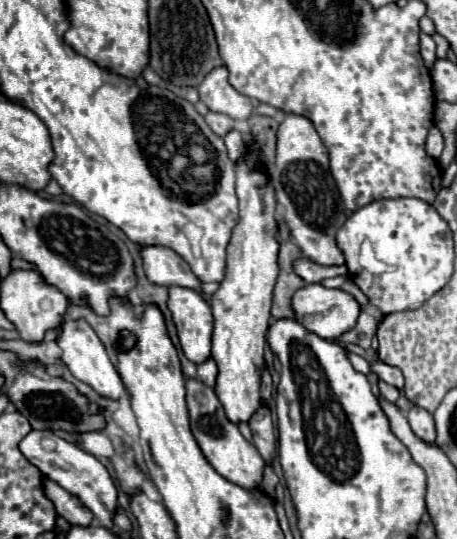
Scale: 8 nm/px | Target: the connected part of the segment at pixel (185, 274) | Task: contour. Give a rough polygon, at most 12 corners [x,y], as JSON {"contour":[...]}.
{"contour":[[139,245],[151,283],[199,291],[199,279],[173,249]]}

